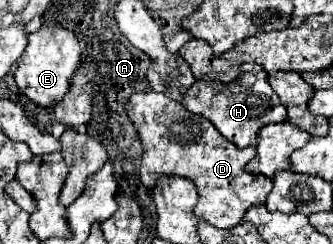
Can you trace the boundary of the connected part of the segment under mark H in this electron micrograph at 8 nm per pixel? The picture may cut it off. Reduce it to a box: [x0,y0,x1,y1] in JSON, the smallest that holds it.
[182,64,286,148]

